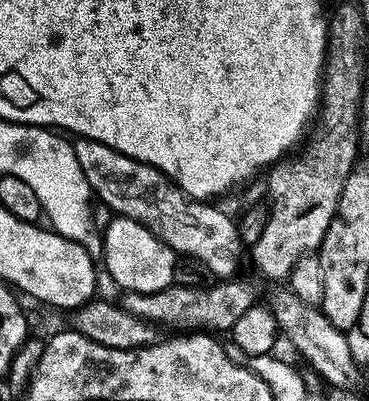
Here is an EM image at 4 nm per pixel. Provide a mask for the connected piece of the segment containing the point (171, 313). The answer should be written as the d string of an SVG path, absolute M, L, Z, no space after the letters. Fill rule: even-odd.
M224 278L213 288L187 288L180 282L157 293L134 293L125 291L118 303L132 316L145 320L153 326L165 324L172 330L207 330L212 334L231 333L234 322L246 314L257 303L252 288L241 278Z

